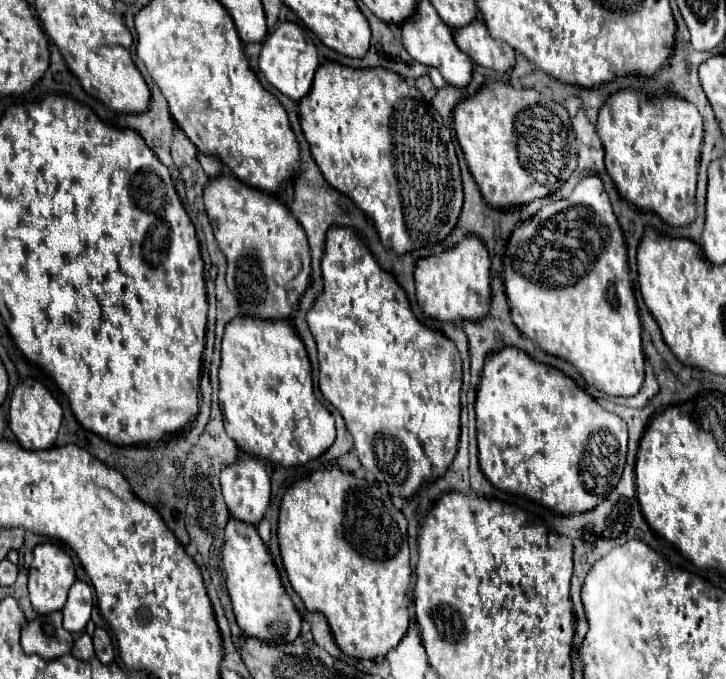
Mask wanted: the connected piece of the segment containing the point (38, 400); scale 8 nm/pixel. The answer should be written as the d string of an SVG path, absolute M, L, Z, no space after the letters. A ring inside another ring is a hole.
M24 379L20 385L14 387L10 397L10 411L8 411L8 427L16 435L18 443L24 449L48 449L54 445L58 431L62 425L62 407L50 395L50 391L36 379Z

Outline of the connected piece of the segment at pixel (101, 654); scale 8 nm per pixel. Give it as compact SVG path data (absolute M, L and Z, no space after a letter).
M96 629L94 635L92 635L92 641L94 641L94 651L96 651L96 657L104 663L112 663L114 661L114 649L112 649L112 641L110 641L110 635L104 631L104 629Z

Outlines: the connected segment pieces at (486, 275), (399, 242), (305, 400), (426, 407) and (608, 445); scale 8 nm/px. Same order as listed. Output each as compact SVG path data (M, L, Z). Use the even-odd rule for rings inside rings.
M466 237L456 247L428 257L420 259L416 263L416 299L420 309L426 317L442 321L442 323L456 323L456 321L480 321L488 315L490 309L490 257L484 249L482 241L476 241L476 237Z
M324 61L314 75L310 95L300 101L300 125L324 177L374 221L386 249L396 255L406 255L436 245L458 225L464 193L452 135L444 127L440 113L424 101L422 93L394 71L384 67L352 69ZM408 131L412 133L412 147L406 145Z
M236 317L226 325L218 397L226 433L246 455L296 467L320 457L336 439L334 417L314 395L306 347L288 321L264 325Z
M332 227L328 231L324 261L322 261L322 277L324 277L324 291L316 299L316 303L308 311L308 315L306 315L308 325L312 329L312 335L314 335L316 343L318 343L318 363L320 363L318 387L320 387L324 399L330 401L340 411L340 415L344 417L346 429L350 431L350 435L354 439L354 451L356 451L362 467L366 471L370 471L376 477L378 483L384 483L388 487L390 495L410 499L420 491L422 483L430 483L430 481L442 477L446 473L446 469L450 467L450 463L454 461L454 457L456 457L458 441L460 441L460 389L462 389L462 359L460 359L460 353L458 353L456 345L448 337L444 337L442 333L438 333L434 329L424 327L414 317L404 289L396 283L396 279L390 273L380 269L380 265L376 263L376 259L368 251L366 243L362 243L362 239L352 229Z
M502 349L488 357L476 393L476 427L480 467L492 485L508 493L526 495L558 515L592 511L618 485L626 465L628 429L624 421L600 407L568 375L530 359L518 349Z

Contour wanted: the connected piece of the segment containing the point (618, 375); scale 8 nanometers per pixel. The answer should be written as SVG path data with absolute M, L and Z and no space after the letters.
M584 177L572 191L570 197L562 199L562 201L552 201L548 205L544 205L532 219L520 223L508 245L504 251L504 287L506 287L506 297L510 303L510 313L514 319L514 325L520 329L522 335L526 335L528 339L532 339L542 351L562 357L568 363L572 363L576 367L576 371L586 379L588 385L604 391L606 395L614 395L614 397L632 397L640 391L642 381L644 381L644 349L642 349L642 337L640 337L640 319L638 319L638 305L634 299L634 289L632 289L632 281L630 281L630 269L628 269L628 255L626 255L626 243L624 243L624 235L620 229L620 223L610 207L610 199L604 191L604 185L600 181L600 177Z

